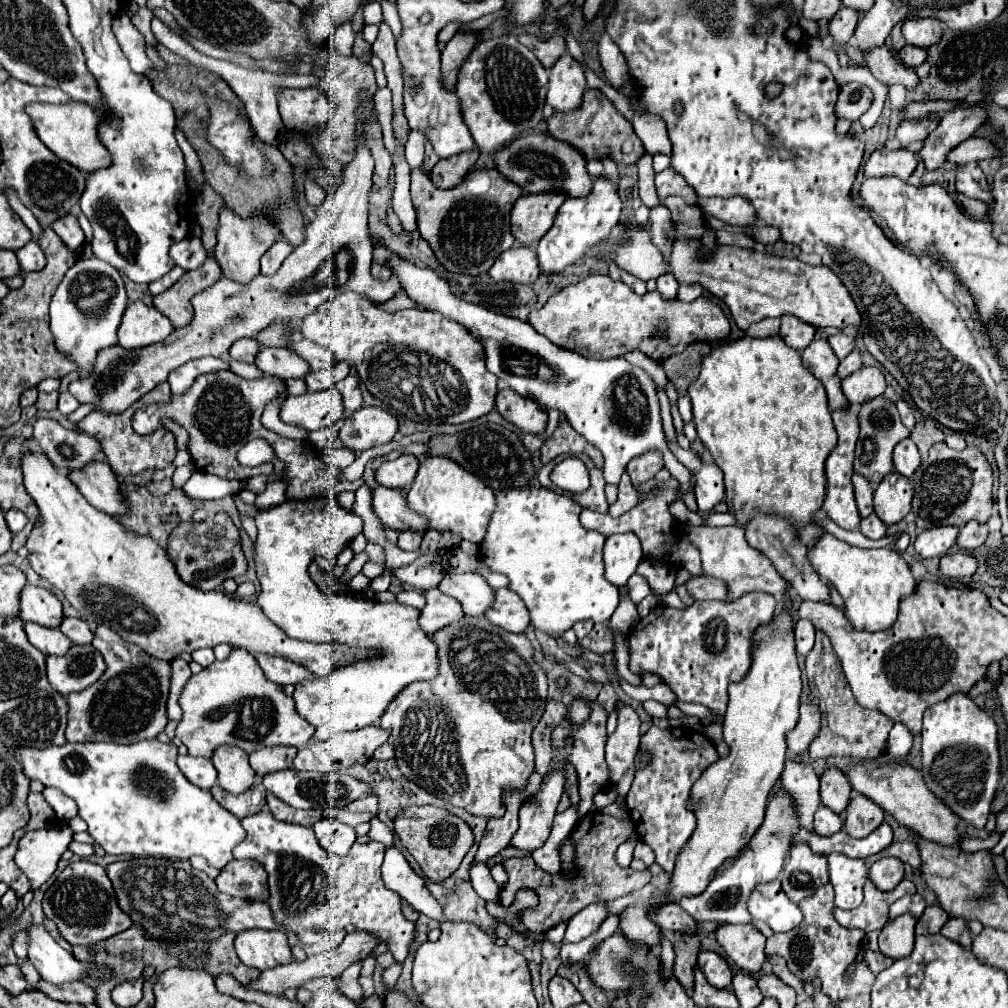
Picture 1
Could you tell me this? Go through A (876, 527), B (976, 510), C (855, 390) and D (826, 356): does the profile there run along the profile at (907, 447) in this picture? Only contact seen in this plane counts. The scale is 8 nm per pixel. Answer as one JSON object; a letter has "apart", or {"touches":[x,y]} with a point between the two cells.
{"A":"apart","B":{"touches":[916,469]},"C":"apart","D":"apart"}

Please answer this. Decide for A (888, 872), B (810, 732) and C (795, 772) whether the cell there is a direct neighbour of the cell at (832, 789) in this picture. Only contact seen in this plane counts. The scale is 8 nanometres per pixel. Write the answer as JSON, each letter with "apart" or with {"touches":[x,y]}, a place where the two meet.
{"A":"apart","B":"apart","C":{"touches":[818,791]}}

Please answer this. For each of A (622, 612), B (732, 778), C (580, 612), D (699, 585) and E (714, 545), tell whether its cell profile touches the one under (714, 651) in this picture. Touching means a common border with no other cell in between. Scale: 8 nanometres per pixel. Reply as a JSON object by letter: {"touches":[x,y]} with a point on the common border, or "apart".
{"A":{"touches":[633,626]},"B":{"touches":[748,667]},"C":"apart","D":{"touches":[710,599]},"E":{"touches":[753,591]}}

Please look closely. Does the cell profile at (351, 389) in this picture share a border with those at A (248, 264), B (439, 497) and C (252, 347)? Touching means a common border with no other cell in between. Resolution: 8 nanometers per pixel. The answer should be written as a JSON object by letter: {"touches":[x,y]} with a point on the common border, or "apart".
{"A":"apart","B":"apart","C":"apart"}

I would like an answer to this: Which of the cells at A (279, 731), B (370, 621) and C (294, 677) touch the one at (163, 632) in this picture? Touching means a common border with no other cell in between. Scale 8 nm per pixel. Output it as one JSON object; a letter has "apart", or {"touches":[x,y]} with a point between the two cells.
{"A":{"touches":[245,649]},"B":{"touches":[302,639]},"C":{"touches":[287,659]}}

